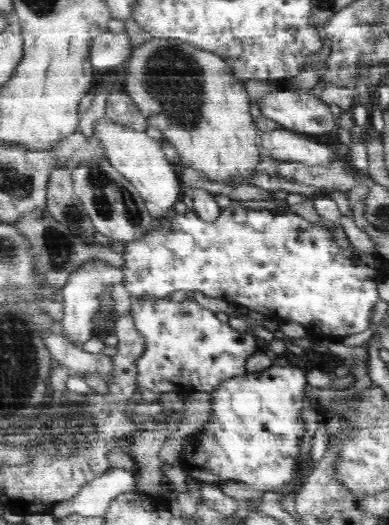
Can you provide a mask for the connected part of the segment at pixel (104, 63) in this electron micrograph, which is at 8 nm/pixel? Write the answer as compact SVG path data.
M109 30L101 32L92 39L89 61L93 70L104 71L116 68L122 64L131 52L129 37L125 33L112 33Z

